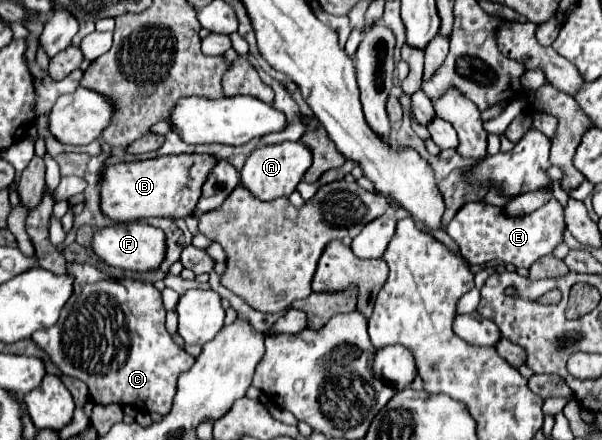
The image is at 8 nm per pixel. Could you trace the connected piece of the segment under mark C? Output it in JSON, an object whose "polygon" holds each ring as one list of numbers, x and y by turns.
{"polygon":[[68,263,66,269,74,277,74,297,62,307,60,319,54,323,54,327,38,329,38,333,34,333,34,343,50,355,52,363,60,367,64,375,84,381,94,403,126,403,134,407,142,407,144,403,144,411,156,411,160,415,170,413,172,399,176,395,176,379,182,371,190,369,194,357,178,347,168,335,164,327,166,309,162,305,160,291,152,283,134,279,110,279,106,273,92,265]]}

